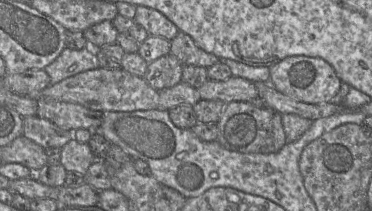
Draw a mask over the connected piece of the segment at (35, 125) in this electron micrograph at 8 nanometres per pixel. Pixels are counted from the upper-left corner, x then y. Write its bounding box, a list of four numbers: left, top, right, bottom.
[23,116,73,148]

